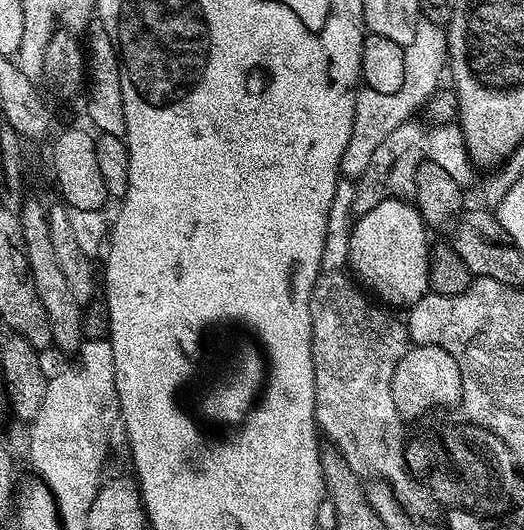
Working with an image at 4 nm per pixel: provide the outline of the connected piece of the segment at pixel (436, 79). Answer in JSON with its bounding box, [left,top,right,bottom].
[341,18,448,178]

